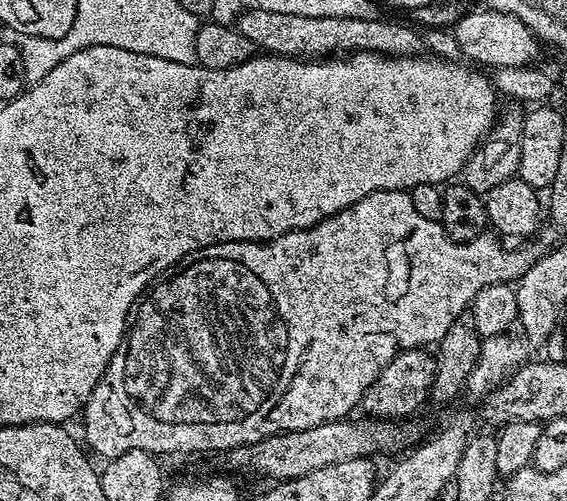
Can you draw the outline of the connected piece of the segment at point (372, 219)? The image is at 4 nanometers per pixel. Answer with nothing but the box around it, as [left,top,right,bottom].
[84,190,540,460]

